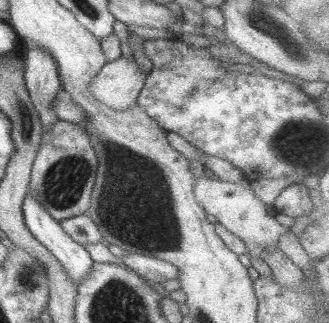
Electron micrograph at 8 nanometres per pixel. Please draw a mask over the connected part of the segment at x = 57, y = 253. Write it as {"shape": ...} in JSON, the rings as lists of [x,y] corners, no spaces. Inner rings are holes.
{"shape":[[[29,187],[22,201],[21,213],[33,239],[41,243],[57,259],[66,276],[77,285],[78,281],[90,272],[94,262],[89,252],[66,235],[59,222],[53,219],[37,200],[34,200],[29,193]]]}

